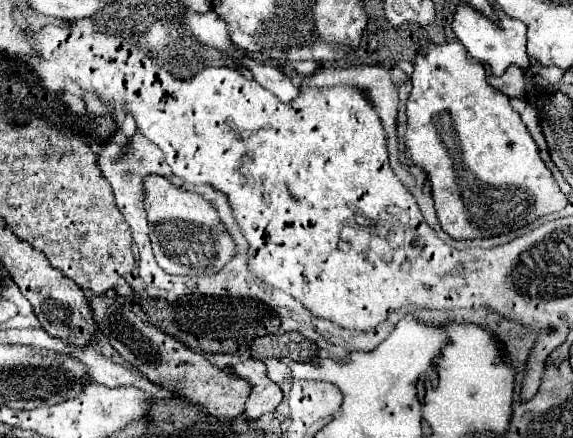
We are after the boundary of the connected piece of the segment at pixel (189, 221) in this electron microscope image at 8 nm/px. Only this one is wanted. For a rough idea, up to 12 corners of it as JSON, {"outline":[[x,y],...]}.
{"outline":[[142,180],[156,262],[216,274],[234,242],[210,202]]}

